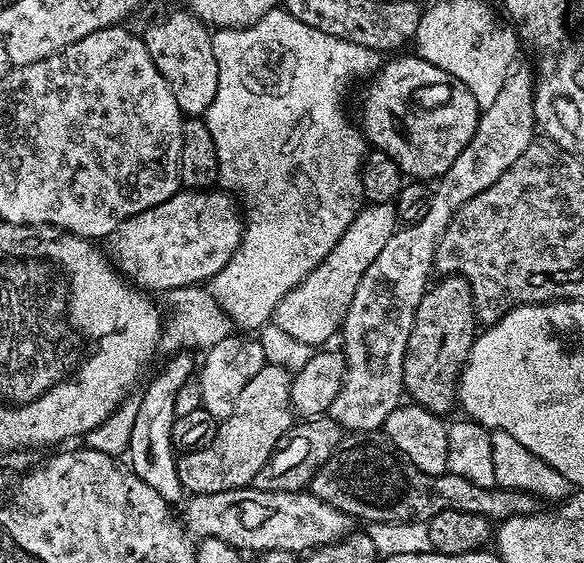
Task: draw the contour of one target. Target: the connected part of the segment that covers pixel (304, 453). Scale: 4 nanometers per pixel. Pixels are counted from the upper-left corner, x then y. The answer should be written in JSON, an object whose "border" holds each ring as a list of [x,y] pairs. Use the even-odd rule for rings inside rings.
{"border":[[[322,416],[298,421],[295,432],[290,433],[284,445],[274,450],[267,464],[259,468],[259,472],[253,477],[252,485],[258,490],[275,492],[304,491],[312,483],[315,472],[323,468],[323,464],[341,445],[342,437],[341,426],[334,418]]]}

